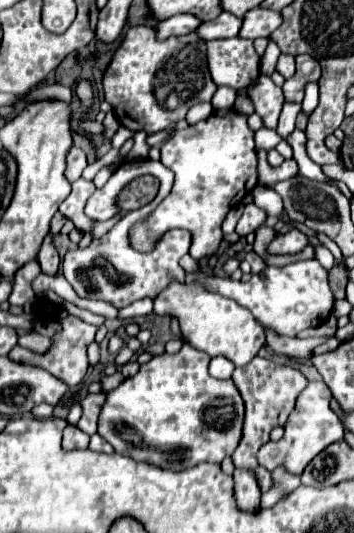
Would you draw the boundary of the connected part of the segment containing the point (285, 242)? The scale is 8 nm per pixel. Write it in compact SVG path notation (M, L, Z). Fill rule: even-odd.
M293 226L287 234L277 236L269 244L269 250L273 250L275 254L293 254L293 252L303 250L307 244L309 244L309 236L303 230L299 230L297 226Z

